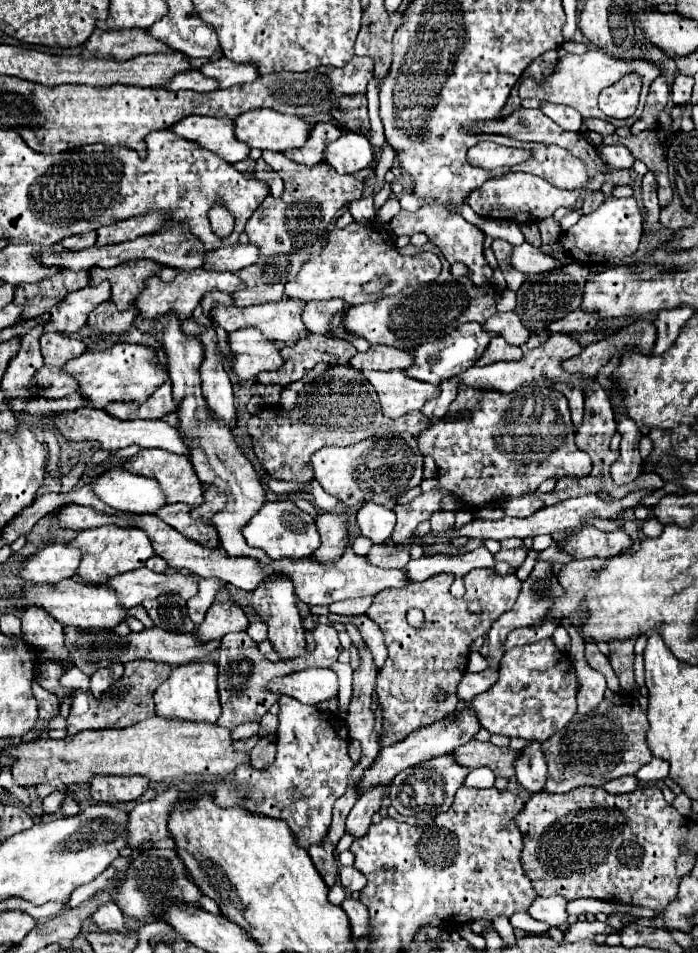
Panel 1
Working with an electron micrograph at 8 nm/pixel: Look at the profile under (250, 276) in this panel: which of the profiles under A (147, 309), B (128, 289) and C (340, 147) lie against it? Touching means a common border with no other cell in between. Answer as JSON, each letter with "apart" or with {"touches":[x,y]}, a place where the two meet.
{"A":{"touches":[240,281]},"B":"apart","C":{"touches":[336,170]}}

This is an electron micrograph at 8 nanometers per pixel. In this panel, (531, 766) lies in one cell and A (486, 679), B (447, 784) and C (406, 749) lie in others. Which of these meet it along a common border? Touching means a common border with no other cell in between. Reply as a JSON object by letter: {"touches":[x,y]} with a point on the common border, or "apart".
{"A":"apart","B":"apart","C":"apart"}

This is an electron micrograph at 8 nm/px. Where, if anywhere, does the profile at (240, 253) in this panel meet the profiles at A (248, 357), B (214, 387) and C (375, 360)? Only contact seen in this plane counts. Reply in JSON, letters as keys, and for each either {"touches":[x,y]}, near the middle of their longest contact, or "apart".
{"A":"apart","B":"apart","C":"apart"}

